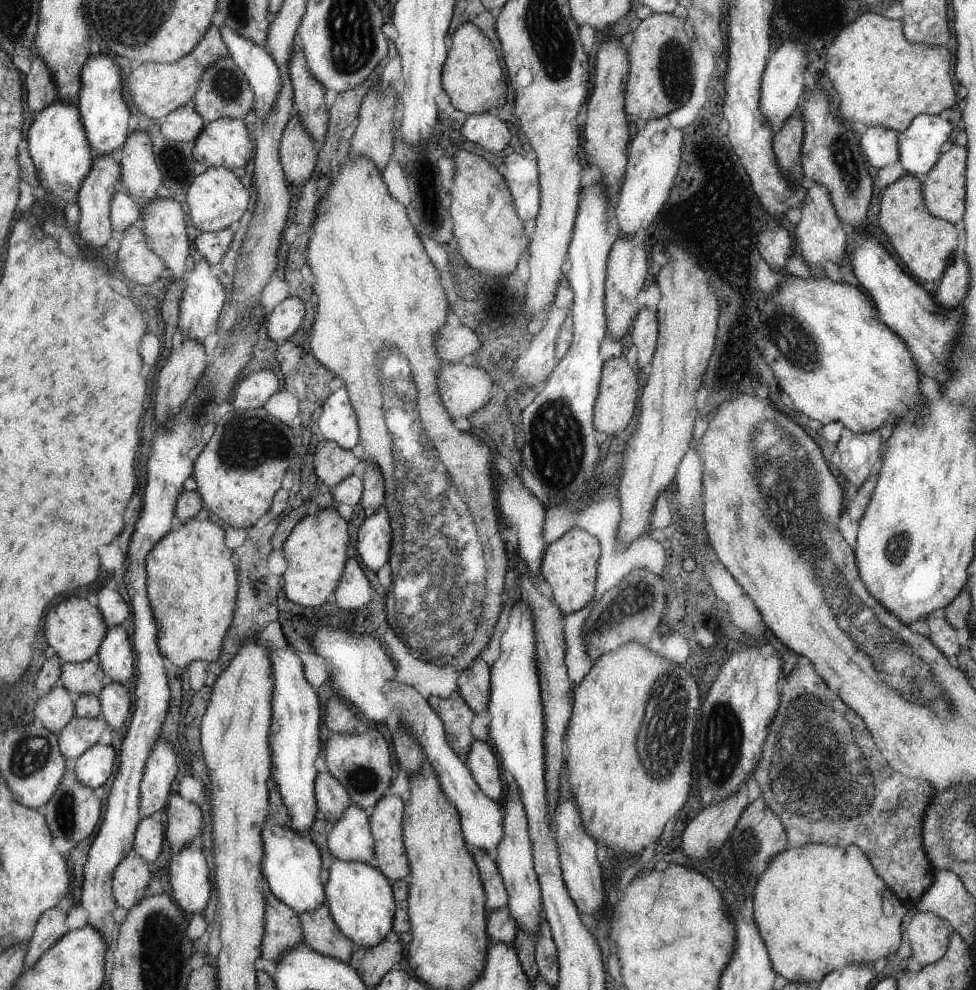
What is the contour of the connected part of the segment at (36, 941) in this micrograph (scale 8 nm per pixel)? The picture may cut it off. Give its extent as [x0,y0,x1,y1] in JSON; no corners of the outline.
[24,908,69,968]

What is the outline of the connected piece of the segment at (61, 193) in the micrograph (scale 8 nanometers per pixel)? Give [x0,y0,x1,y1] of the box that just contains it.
[27,98,95,209]

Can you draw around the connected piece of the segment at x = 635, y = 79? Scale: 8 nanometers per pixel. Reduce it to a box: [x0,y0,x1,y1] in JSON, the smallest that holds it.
[627,12,694,122]

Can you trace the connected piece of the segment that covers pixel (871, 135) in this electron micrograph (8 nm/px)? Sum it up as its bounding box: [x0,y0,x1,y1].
[860,126,899,170]

